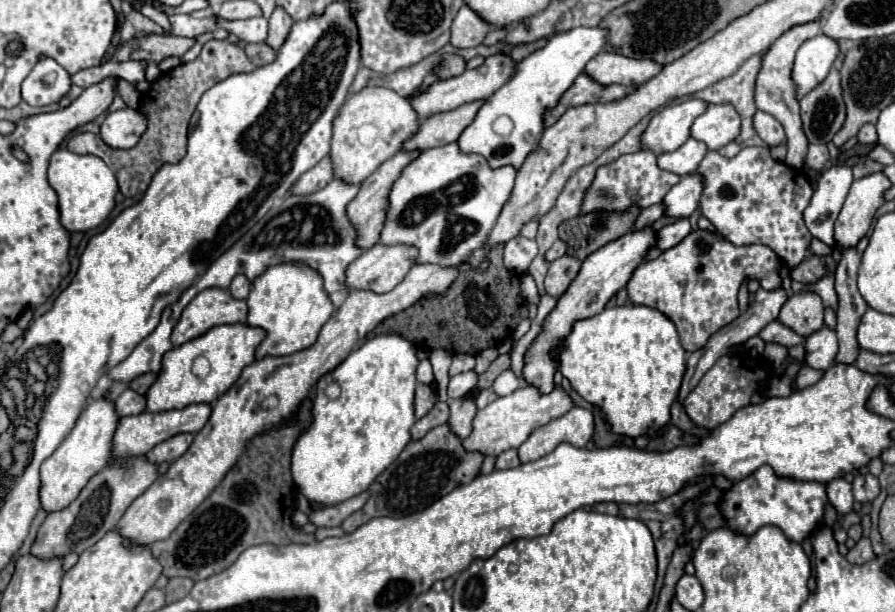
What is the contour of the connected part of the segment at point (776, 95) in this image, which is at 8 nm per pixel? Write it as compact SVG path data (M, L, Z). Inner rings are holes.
M812 20L810 24L798 24L790 30L786 30L778 40L774 40L774 44L764 52L762 56L762 66L756 78L756 92L754 92L754 104L758 110L772 114L786 132L788 138L788 156L786 156L786 164L792 168L802 168L804 166L804 154L808 148L808 140L802 132L802 122L800 122L800 110L798 110L798 100L796 100L796 90L794 84L790 80L790 70L794 64L794 54L796 50L802 46L802 42L806 42L808 38L814 38L820 34L820 20Z

